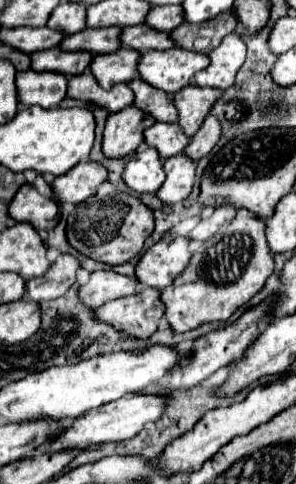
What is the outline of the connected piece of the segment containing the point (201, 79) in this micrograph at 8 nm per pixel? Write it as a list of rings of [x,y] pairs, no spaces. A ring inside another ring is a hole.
[[[229,34],[223,42],[211,50],[209,66],[193,76],[195,86],[207,88],[229,88],[235,80],[235,74],[245,58],[245,42],[239,34]]]

